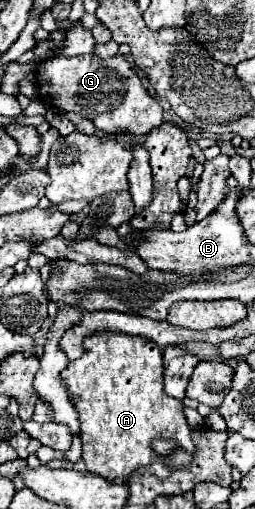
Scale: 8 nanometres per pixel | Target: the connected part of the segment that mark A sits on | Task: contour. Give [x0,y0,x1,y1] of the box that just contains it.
[63,333,195,483]

